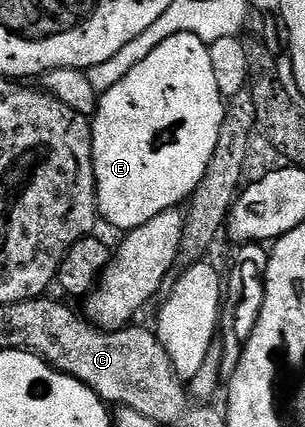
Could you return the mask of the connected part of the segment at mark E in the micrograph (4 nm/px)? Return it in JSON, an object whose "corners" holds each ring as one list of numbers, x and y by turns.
{"corners":[[188,33,165,39,117,87,109,87,109,91,102,93,95,108,91,146,100,218,115,229,130,231,149,223,149,219,157,219,165,211,179,209,183,200,184,204,194,196,206,175,225,115,225,99,217,87,208,42]]}

